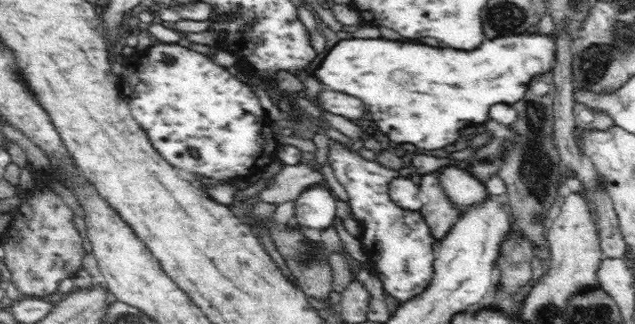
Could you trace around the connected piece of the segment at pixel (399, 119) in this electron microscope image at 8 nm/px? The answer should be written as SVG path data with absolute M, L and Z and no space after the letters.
M535 30L513 36L497 36L495 40L485 40L473 52L459 52L453 48L431 48L425 44L393 42L383 38L353 38L341 40L327 58L317 68L315 76L329 88L357 96L369 108L377 128L395 144L414 144L417 149L425 149L433 154L443 152L447 144L460 138L460 130L469 125L485 123L489 108L495 104L514 105L523 100L525 90L533 78L554 69L556 41L552 35L541 35Z

